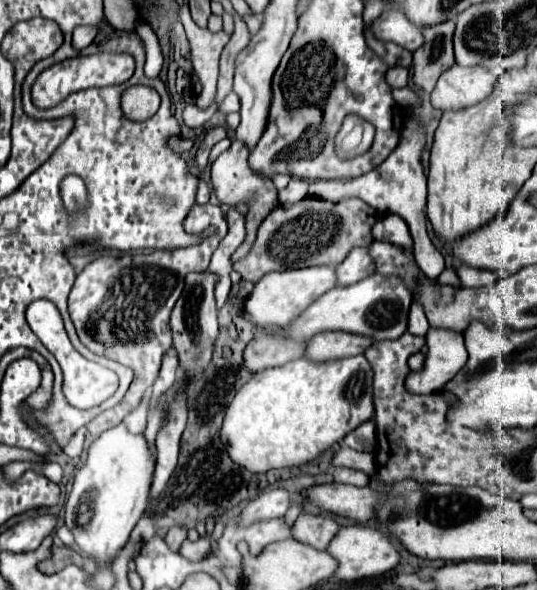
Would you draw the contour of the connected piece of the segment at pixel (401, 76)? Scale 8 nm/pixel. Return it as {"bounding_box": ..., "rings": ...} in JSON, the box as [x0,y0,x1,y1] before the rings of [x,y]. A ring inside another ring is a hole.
{"bounding_box":[385,67,409,87],"rings":[[[391,67],[385,75],[391,87],[407,87],[409,85],[409,69],[407,67]]]}

